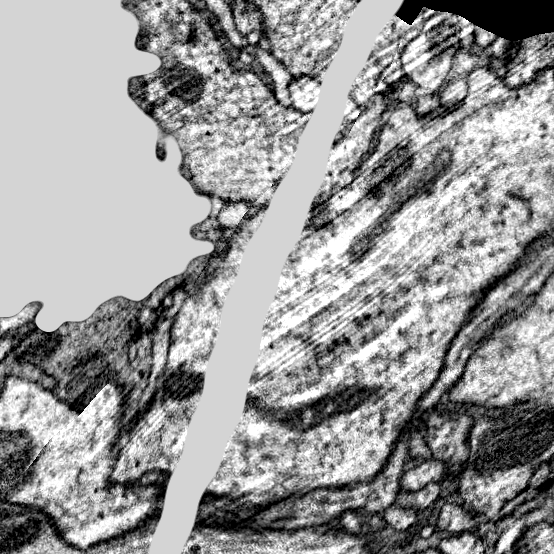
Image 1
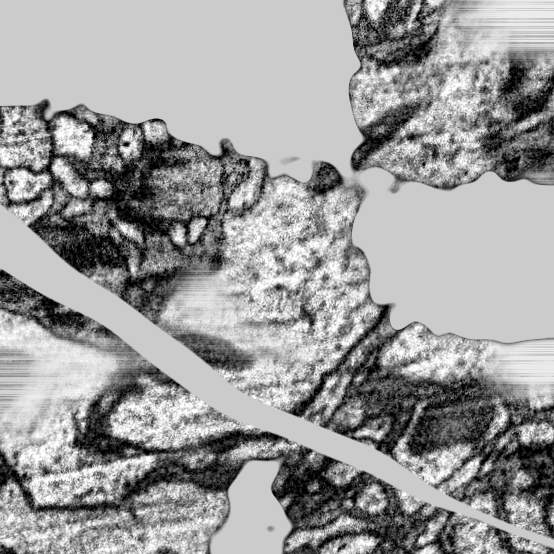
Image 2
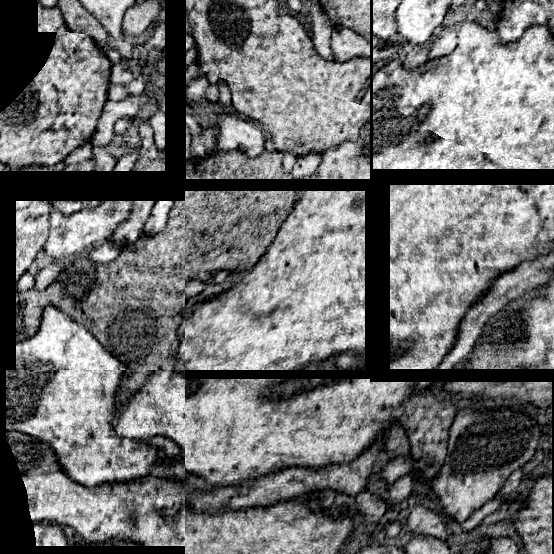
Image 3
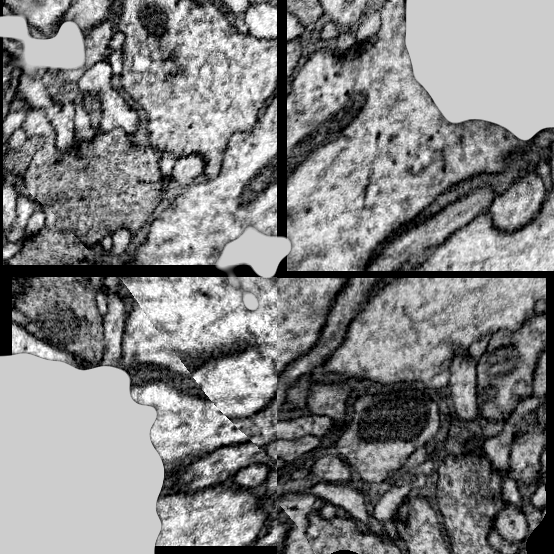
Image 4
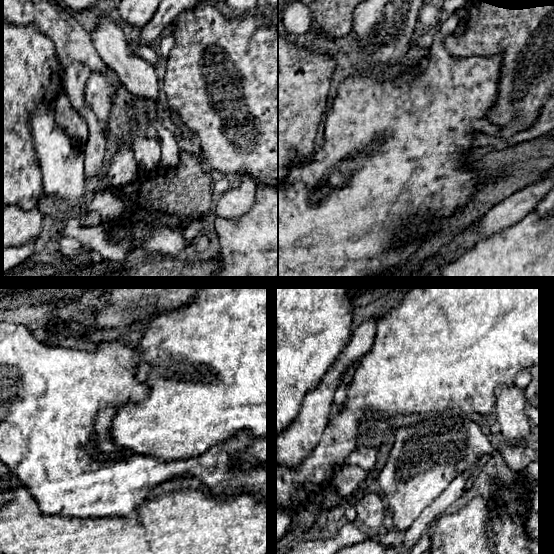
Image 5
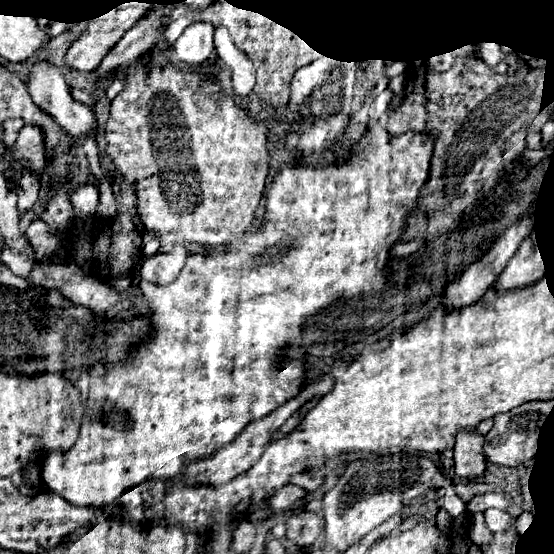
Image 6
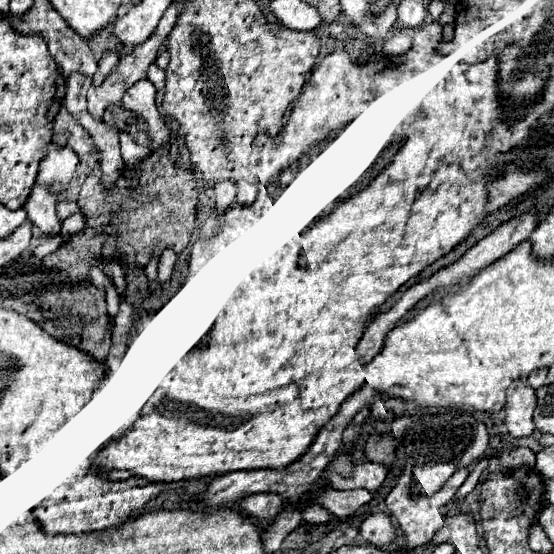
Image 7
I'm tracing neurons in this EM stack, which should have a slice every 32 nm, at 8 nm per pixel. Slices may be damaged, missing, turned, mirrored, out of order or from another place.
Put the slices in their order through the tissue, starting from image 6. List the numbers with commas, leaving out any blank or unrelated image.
6, 5, 2, 7, 4, 1, 3

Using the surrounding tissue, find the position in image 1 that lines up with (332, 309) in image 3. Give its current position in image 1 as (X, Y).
(340, 346)

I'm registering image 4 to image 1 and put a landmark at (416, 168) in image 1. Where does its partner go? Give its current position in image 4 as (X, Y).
(330, 110)

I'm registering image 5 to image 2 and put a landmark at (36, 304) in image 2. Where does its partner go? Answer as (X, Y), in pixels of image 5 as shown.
(24, 313)

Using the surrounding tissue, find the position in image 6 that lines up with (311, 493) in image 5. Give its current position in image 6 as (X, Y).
(235, 512)

